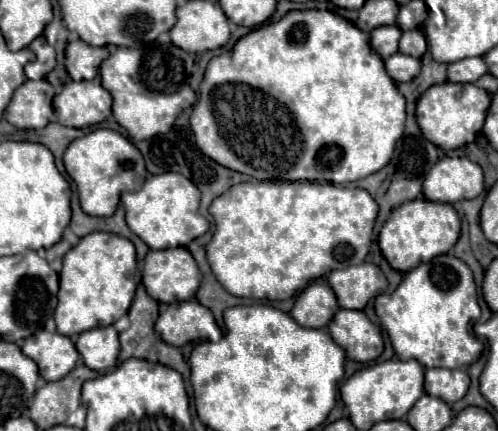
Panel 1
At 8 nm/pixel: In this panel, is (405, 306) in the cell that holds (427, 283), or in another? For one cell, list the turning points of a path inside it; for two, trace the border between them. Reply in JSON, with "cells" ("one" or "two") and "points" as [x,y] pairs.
{"cells":"one","points":[[419,298]]}

